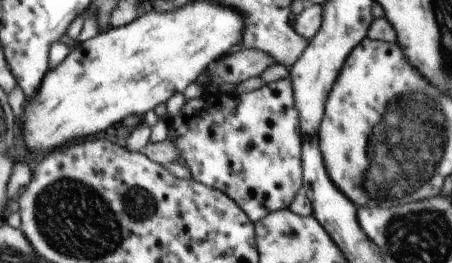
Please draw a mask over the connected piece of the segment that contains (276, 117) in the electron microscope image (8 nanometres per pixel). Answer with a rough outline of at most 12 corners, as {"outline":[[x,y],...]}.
{"outline":[[290,77],[169,118],[192,179],[252,222],[303,188]]}

